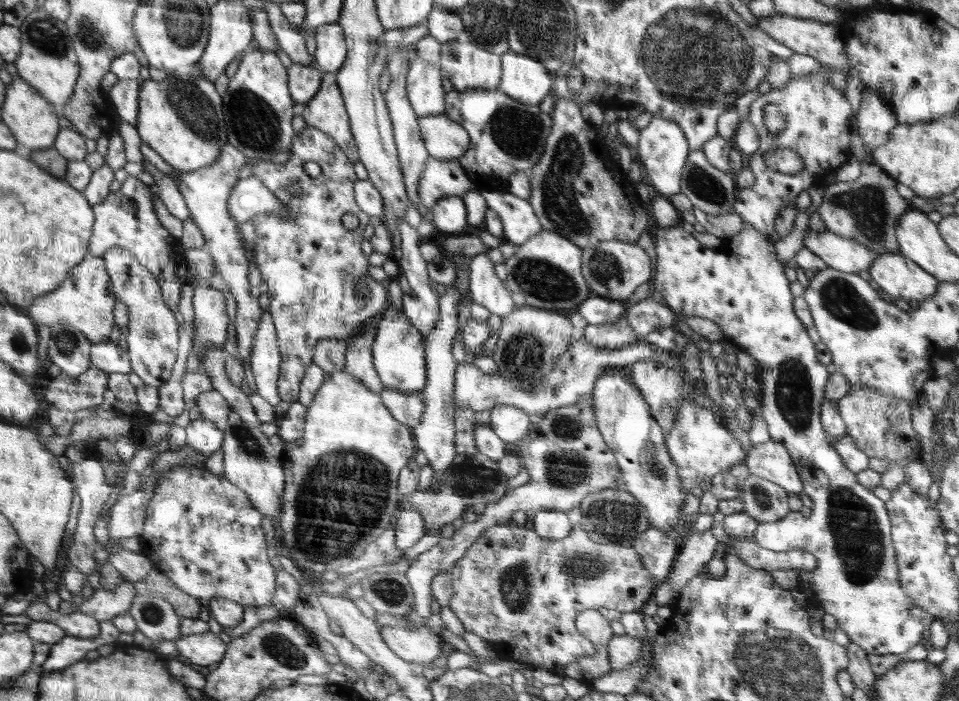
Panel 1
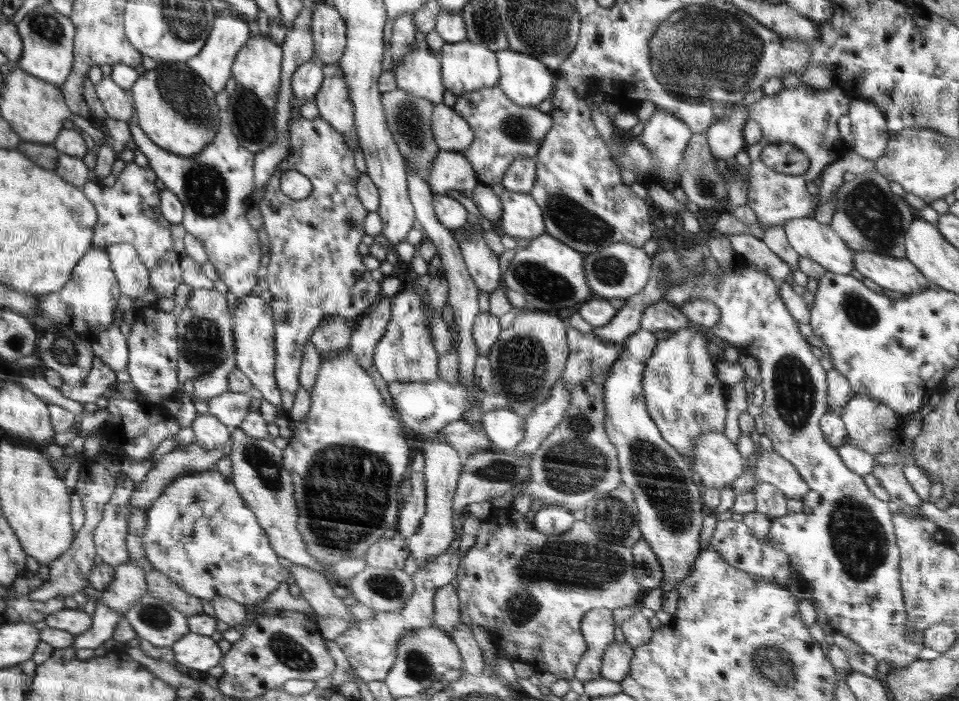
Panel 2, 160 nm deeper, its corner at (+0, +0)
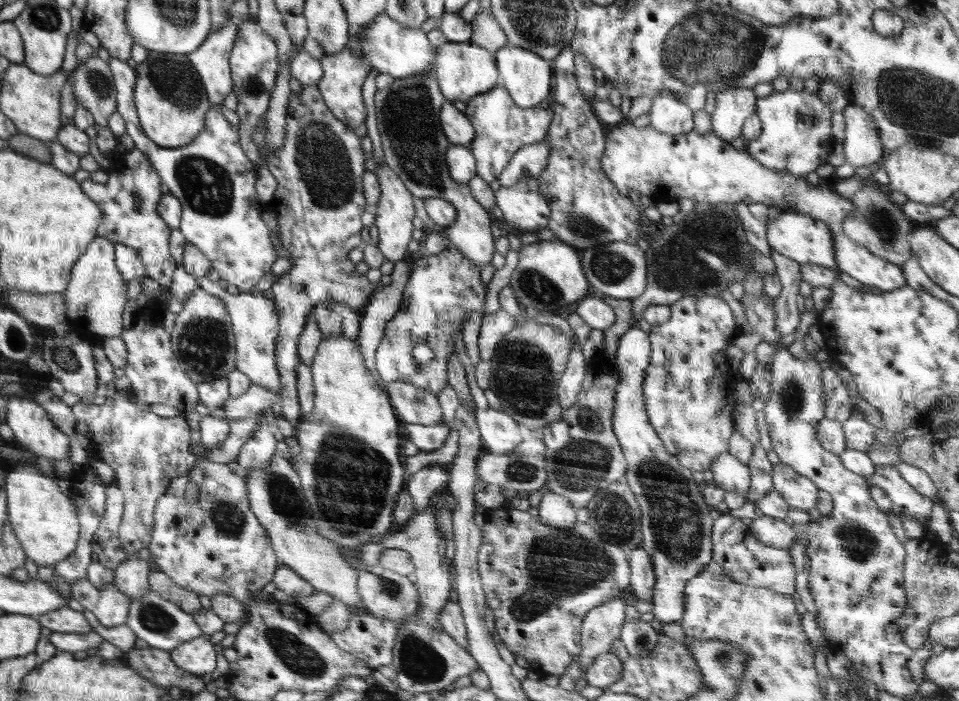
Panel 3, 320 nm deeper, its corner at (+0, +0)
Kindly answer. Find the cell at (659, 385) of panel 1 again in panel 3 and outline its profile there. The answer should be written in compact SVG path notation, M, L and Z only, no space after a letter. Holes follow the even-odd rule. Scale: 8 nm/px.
M684 296L669 307L670 318L662 324L652 325L651 331L647 332L651 343L651 356L642 388L644 407L650 425L667 451L675 456L684 468L705 471L718 456L728 451L728 440L735 431L732 416L736 407L732 389L739 378L732 376L733 371L727 360L728 341L738 334L735 318L722 297Z

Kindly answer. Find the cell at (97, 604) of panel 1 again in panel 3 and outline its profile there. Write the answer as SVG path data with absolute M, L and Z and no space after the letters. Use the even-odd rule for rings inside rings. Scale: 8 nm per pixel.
M130 557L113 570L113 582L126 596L134 600L151 591L149 585L150 573L149 559Z

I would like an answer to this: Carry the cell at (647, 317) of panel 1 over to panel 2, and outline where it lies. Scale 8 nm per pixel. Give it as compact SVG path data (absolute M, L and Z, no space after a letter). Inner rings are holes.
M665 300L651 304L643 311L640 329L655 332L657 330L678 330L691 327L687 316L676 306Z

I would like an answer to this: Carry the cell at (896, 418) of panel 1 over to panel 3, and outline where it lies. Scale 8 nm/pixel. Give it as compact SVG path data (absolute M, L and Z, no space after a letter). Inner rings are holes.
M852 410L848 420L842 423L847 448L867 453L875 444L874 434L878 429L869 424L860 410Z

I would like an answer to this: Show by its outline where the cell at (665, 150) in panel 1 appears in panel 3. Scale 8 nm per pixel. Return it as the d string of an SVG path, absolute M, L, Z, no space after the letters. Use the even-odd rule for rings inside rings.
M670 92L655 96L647 114L650 126L667 135L683 135L693 129L693 110Z

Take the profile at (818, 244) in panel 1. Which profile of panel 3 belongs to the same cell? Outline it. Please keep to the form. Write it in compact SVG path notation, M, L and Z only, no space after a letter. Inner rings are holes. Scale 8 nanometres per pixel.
M786 211L776 218L768 220L766 224L766 242L771 250L781 252L801 265L804 263L819 264L837 271L832 240L833 226L829 223L796 211Z

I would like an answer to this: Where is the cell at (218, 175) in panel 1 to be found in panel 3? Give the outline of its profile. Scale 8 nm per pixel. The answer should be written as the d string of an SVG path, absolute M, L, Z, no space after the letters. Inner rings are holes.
M110 57L108 64L117 90L116 111L124 119L126 134L134 140L135 148L148 157L170 193L182 204L179 231L211 260L219 278L235 284L240 291L252 290L277 260L276 250L268 238L269 226L262 220L263 203L256 194L258 168L242 152L238 134L224 118L221 105L210 108L206 128L193 143L182 148L163 147L150 140L141 127L133 99L135 68L116 57Z

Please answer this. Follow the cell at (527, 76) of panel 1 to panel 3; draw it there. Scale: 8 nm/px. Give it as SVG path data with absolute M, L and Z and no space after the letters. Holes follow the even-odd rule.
M506 45L495 53L495 59L500 78L500 86L509 92L510 98L522 108L536 107L542 100L549 98L552 83L550 78L554 75L552 62L538 56L528 49Z

